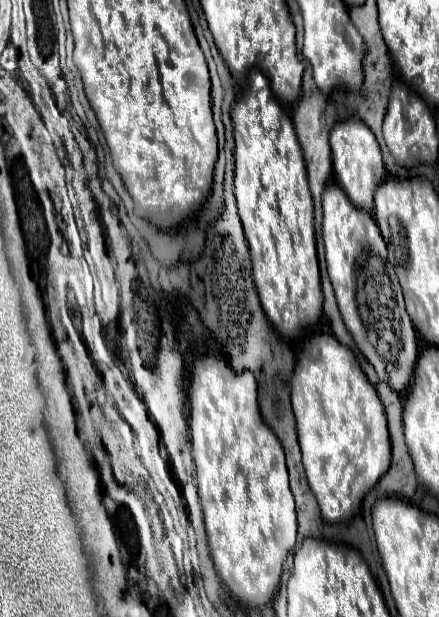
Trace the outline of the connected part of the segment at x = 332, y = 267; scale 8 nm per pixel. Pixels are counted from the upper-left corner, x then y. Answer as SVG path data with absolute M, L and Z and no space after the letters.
M329 183L325 187L325 193L323 193L323 241L325 241L327 271L329 271L329 277L331 277L331 283L335 289L335 297L337 297L337 305L339 305L339 311L341 311L341 317L345 321L347 331L351 333L351 337L357 343L363 357L375 367L379 379L383 383L387 383L393 391L399 391L399 393L405 391L411 383L413 369L417 363L415 327L405 311L403 293L401 293L397 275L387 265L387 247L385 247L385 241L379 233L375 219L367 211L355 207L347 199L345 191L335 183Z

